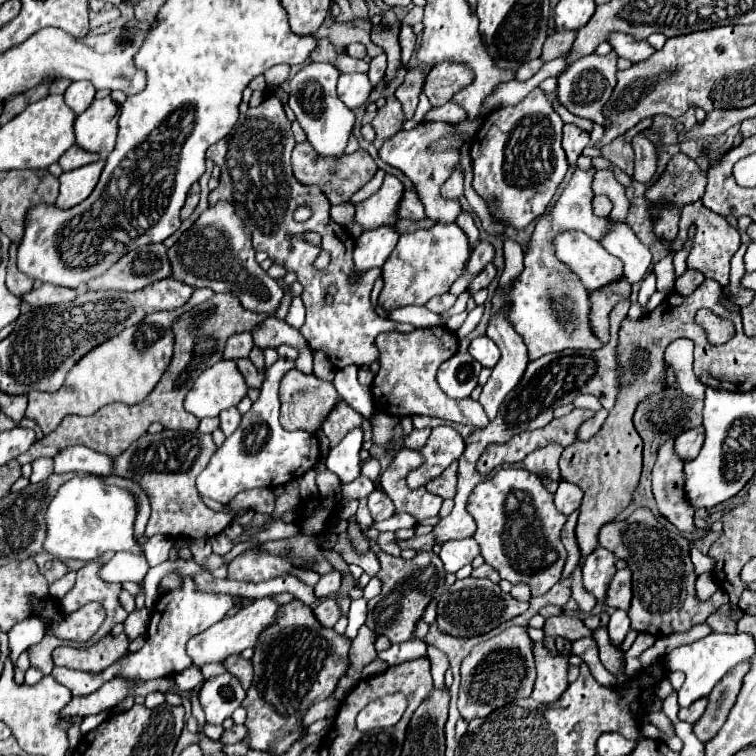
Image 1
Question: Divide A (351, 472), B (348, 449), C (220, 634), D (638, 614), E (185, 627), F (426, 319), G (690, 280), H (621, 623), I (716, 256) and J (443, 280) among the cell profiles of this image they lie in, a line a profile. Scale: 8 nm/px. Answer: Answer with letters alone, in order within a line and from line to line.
A B
C
D
E
F
G
H
I
J

